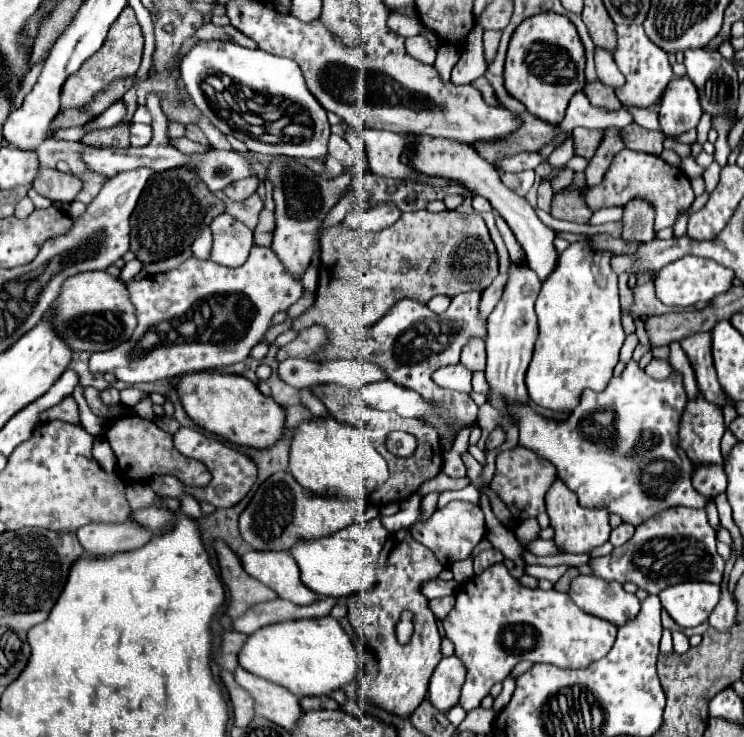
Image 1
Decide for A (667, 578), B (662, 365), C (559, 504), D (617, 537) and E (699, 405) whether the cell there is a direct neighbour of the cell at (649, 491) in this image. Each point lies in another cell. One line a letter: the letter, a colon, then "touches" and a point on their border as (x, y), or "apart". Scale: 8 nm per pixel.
A: touches (668, 508)
B: touches (664, 379)
C: touches (578, 500)
D: touches (629, 522)
E: touches (677, 437)

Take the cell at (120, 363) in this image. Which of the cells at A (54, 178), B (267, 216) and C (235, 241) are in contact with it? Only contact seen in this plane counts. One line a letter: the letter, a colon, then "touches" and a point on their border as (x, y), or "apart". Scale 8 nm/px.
A: apart
B: touches (262, 246)
C: touches (232, 266)

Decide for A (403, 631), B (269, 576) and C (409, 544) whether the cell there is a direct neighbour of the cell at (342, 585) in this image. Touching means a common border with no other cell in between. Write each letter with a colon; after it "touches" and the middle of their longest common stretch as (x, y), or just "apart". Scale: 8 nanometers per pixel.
A: apart
B: touches (300, 578)
C: touches (376, 572)

